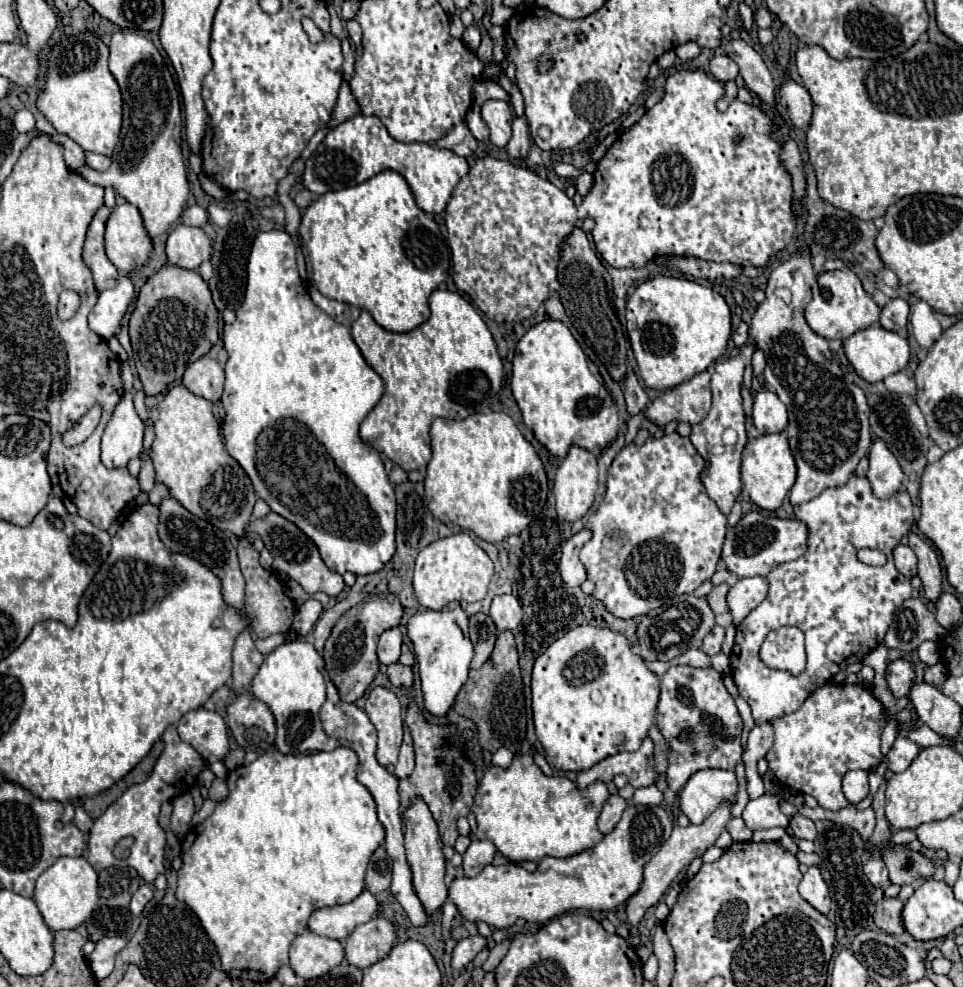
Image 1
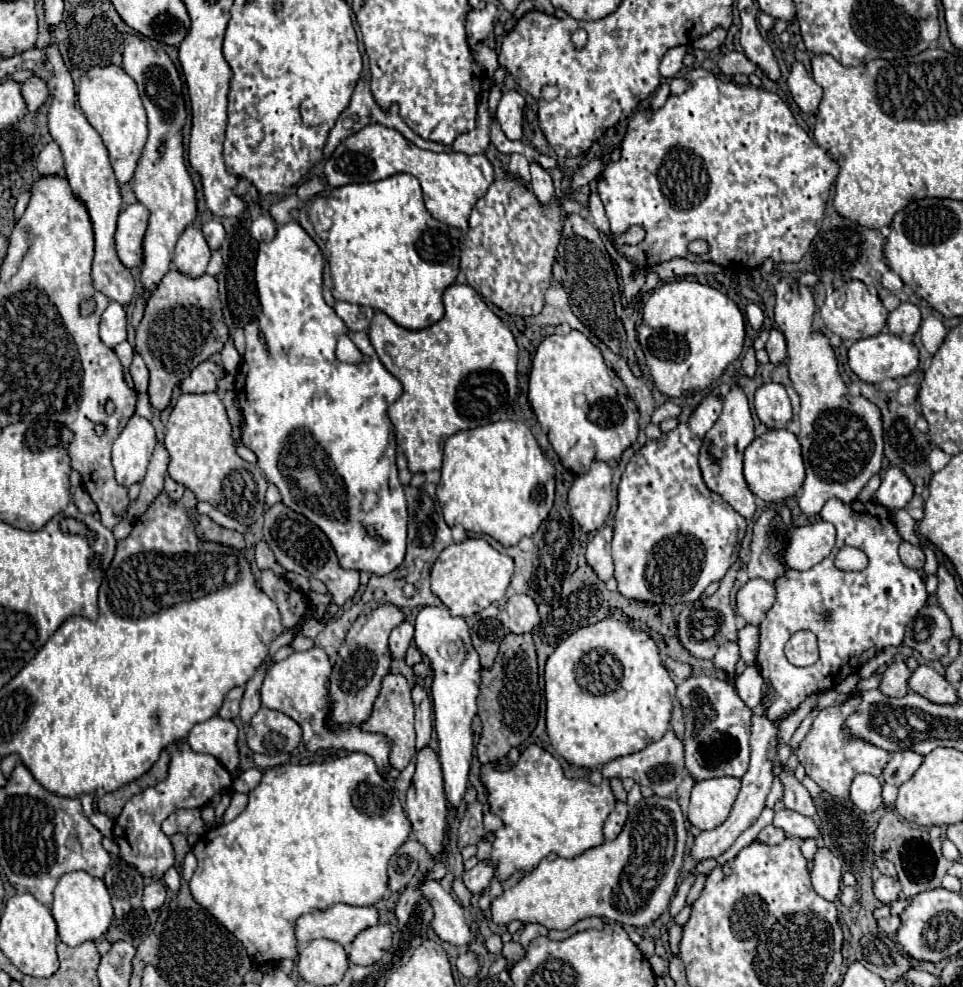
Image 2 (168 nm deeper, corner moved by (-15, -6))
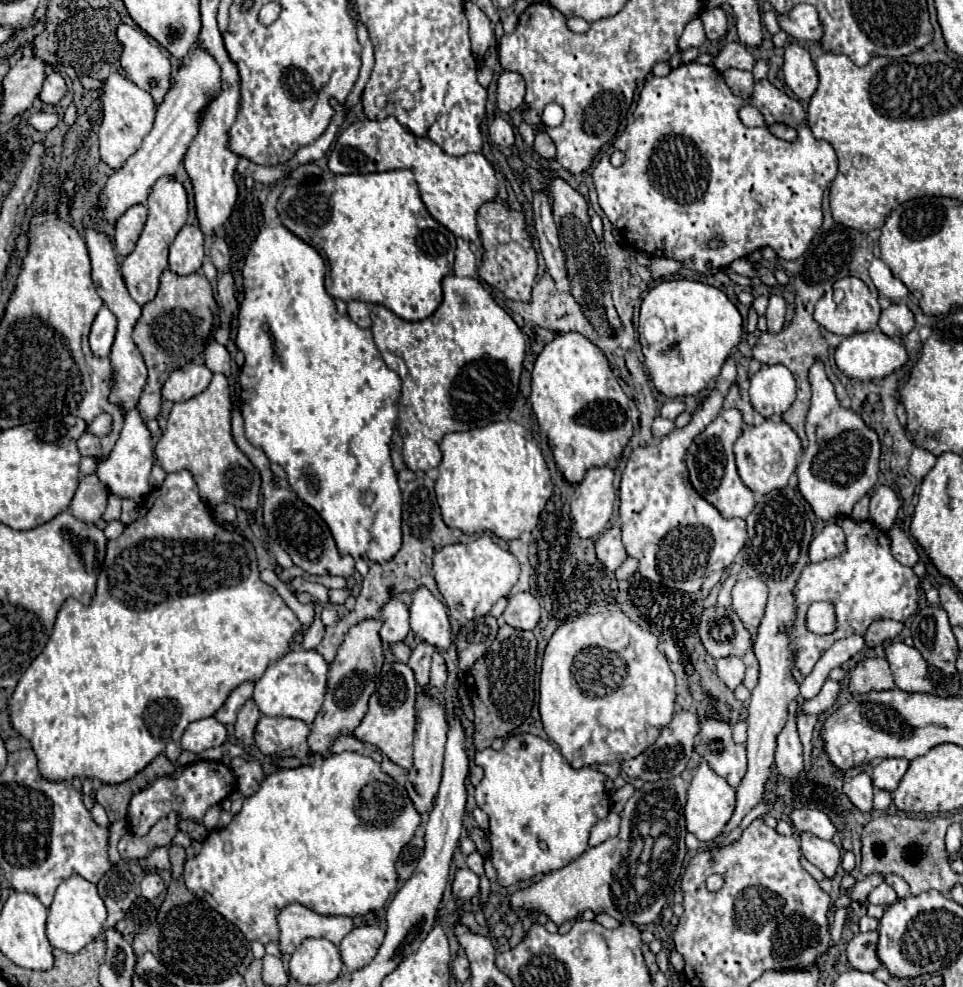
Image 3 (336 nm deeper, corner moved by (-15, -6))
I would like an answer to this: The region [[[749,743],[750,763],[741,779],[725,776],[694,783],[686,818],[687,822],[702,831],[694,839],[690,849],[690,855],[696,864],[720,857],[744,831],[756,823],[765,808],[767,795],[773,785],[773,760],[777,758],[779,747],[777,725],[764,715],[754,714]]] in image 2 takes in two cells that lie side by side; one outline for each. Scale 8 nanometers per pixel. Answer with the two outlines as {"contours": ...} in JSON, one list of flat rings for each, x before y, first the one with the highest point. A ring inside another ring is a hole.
{"contours":[[[752,717,751,735,750,735,751,757,748,771,741,777,741,788,738,792,738,798,732,806,730,816,722,825,715,829,702,831,695,839,690,849,690,855,695,863,708,859,716,859,720,857,724,851,727,851,733,843,743,835,744,831,756,823,761,811,765,808,767,795,770,793,773,785,773,760,777,758,778,750,778,729,775,723,772,723,767,717]],[[731,776,697,781,691,791,687,822,700,831,719,827,730,816,740,788,741,779]]]}

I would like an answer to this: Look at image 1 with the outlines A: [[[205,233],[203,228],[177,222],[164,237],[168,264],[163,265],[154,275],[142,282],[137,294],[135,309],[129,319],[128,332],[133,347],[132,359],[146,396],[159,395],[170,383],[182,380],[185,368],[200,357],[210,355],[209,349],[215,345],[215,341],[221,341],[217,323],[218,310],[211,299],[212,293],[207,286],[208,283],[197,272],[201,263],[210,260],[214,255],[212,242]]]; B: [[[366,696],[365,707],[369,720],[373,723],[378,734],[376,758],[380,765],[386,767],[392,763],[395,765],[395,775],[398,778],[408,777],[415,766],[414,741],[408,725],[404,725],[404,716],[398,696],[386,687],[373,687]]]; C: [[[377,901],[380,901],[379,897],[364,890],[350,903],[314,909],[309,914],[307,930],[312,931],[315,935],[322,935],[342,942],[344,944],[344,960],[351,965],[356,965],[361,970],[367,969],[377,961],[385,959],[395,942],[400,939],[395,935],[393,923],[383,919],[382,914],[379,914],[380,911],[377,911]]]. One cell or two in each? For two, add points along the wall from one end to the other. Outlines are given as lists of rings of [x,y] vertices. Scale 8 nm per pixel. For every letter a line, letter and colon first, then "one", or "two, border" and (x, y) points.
A: two, border (168, 264), (182, 267), (196, 270)
B: two, border (404, 725), (402, 727), (402, 741), (395, 764)
C: two, border (379, 914), (359, 924), (343, 942)

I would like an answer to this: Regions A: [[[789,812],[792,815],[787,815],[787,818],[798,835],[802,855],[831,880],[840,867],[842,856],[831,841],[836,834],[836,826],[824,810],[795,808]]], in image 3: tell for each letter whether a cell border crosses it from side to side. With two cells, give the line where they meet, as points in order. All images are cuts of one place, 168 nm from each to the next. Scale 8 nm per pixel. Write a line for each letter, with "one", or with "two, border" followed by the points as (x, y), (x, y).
A: two, border (797, 833), (799, 831), (808, 831), (821, 838), (830, 840)

